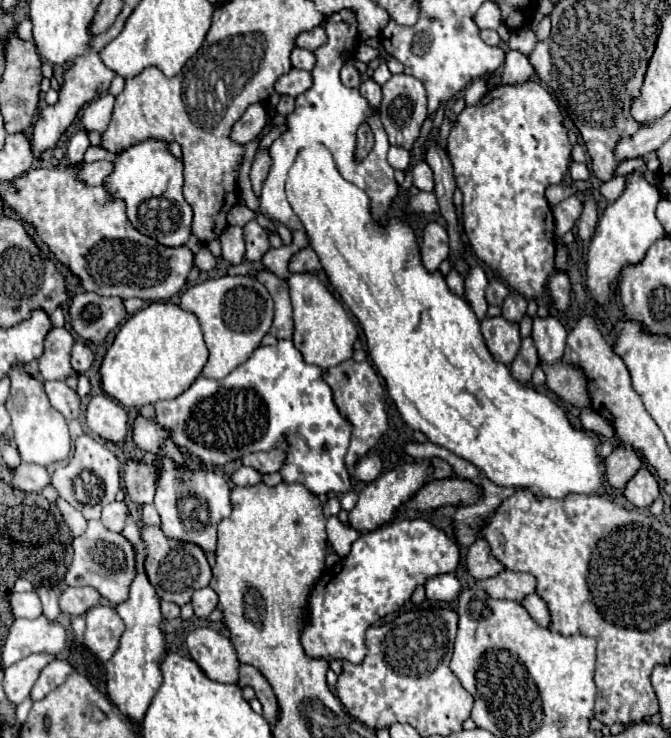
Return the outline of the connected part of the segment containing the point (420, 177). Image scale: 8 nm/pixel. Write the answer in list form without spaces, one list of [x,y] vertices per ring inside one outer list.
[[[424,160],[414,166],[412,174],[414,174],[414,186],[418,190],[422,190],[422,192],[432,192],[434,190],[434,174]]]

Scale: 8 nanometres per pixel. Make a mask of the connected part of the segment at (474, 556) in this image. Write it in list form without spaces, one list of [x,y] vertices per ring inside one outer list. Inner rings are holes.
[[[478,538],[468,548],[466,564],[468,564],[468,572],[472,574],[474,580],[486,580],[486,578],[492,578],[504,570],[504,566],[490,554],[490,548],[482,538]]]

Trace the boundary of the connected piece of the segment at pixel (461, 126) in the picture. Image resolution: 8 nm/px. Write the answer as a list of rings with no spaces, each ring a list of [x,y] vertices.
[[[534,80],[516,86],[500,84],[488,90],[478,104],[466,106],[458,116],[454,116],[446,150],[454,168],[456,186],[464,194],[464,232],[476,258],[514,292],[520,292],[528,300],[538,298],[554,272],[556,258],[556,226],[544,192],[552,184],[562,184],[572,162],[568,126],[564,124],[558,104]]]

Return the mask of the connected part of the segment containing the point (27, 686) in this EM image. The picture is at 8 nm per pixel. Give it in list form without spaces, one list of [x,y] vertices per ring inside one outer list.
[[[40,652],[40,654],[26,656],[24,660],[4,668],[6,698],[18,706],[26,696],[30,696],[30,690],[32,690],[34,682],[38,680],[42,668],[52,660],[54,660],[54,656],[44,656],[44,652]]]

